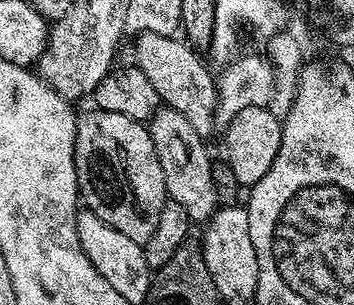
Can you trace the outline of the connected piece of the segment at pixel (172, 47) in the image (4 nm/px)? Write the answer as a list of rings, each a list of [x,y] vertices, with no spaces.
[[[143,33],[133,40],[135,57],[133,60],[144,73],[144,77],[152,81],[159,100],[165,106],[183,114],[192,124],[192,129],[196,129],[196,133],[210,137],[216,130],[214,111],[218,108],[218,84],[215,76],[213,74],[210,76],[205,61],[198,56],[201,54],[189,42],[179,39],[174,35]]]

